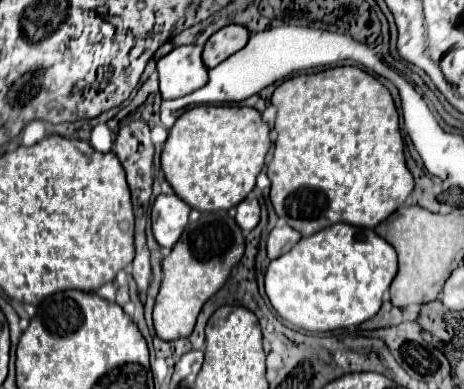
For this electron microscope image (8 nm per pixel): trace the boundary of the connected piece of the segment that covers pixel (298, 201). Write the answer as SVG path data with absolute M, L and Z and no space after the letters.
M340 66L340 68L330 68L330 70L322 70L318 74L300 74L294 78L284 80L272 94L270 102L276 106L278 114L276 114L276 122L274 122L274 130L276 130L276 142L274 142L274 156L268 164L268 178L272 182L270 186L270 202L278 214L278 218L282 218L288 226L292 226L294 230L298 230L302 236L312 236L314 232L328 228L336 222L346 222L352 226L362 226L362 228L374 228L376 224L380 224L382 220L386 220L412 192L414 188L414 180L412 174L406 168L404 162L404 142L400 136L400 128L398 128L398 112L396 106L392 102L390 92L368 72L354 68L354 66Z

